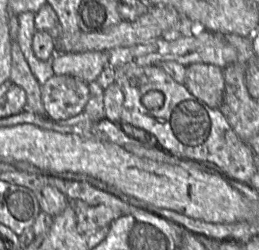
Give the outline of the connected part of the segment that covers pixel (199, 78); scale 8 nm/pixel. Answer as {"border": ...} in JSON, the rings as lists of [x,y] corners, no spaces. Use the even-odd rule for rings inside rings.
{"border":[[[207,63],[186,66],[185,86],[197,99],[213,109],[219,109],[224,95],[223,69]]]}

